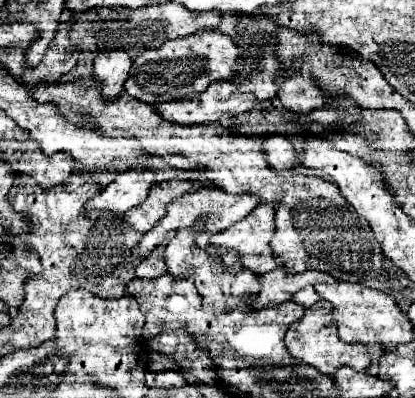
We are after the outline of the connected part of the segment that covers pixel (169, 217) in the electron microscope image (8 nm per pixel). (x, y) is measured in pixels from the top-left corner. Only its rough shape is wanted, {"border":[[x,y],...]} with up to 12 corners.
{"border":[[201,187],[177,197],[167,215],[143,235],[133,255],[145,261],[171,229],[193,227],[197,247],[247,217],[253,195]]}

